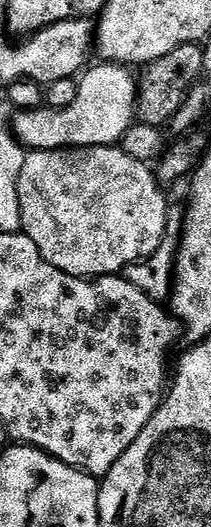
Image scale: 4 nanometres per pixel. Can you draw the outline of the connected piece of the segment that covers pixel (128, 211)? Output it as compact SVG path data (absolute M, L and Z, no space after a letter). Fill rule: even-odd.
M86 145L75 149L38 149L27 154L18 179L20 228L34 239L38 251L42 251L42 259L66 275L89 279L120 275L128 266L149 257L158 243L162 243L170 204L163 192L157 174L138 159L130 159L123 147Z

